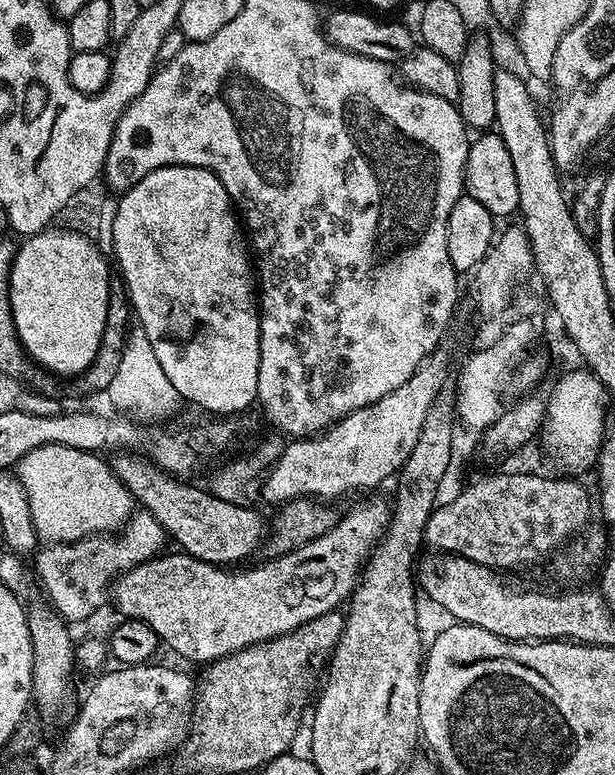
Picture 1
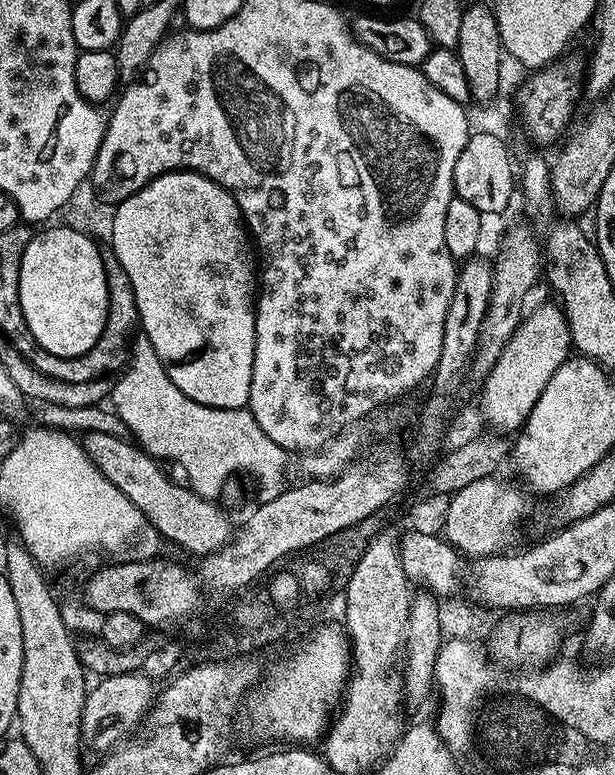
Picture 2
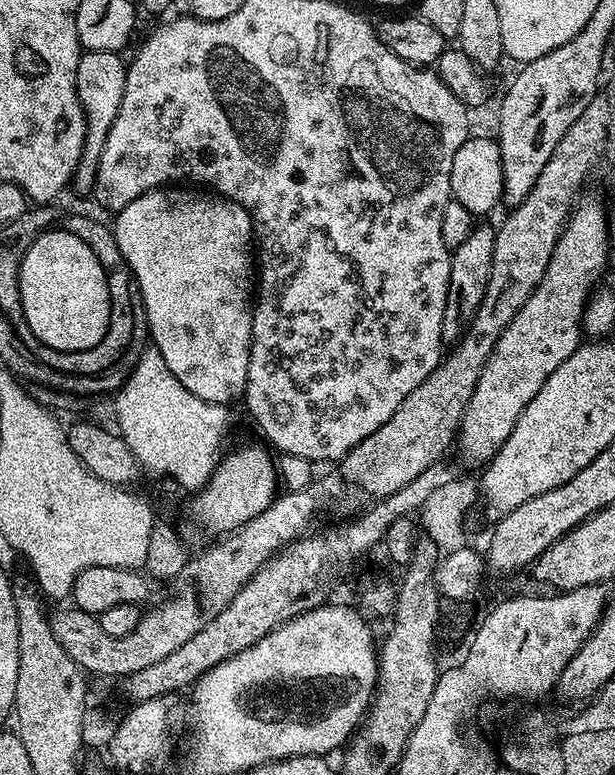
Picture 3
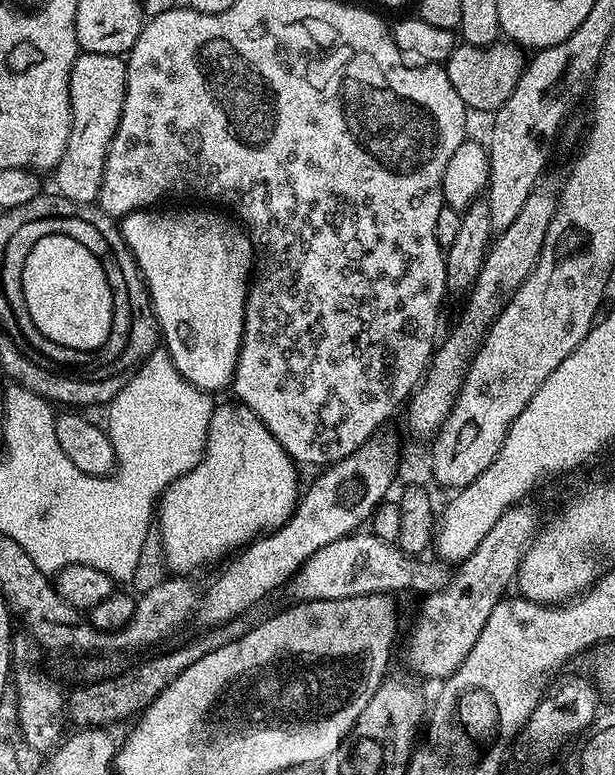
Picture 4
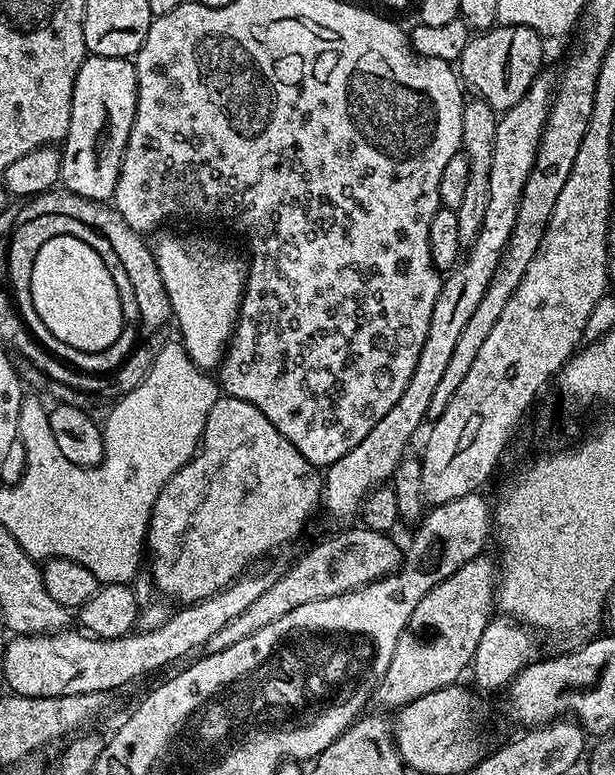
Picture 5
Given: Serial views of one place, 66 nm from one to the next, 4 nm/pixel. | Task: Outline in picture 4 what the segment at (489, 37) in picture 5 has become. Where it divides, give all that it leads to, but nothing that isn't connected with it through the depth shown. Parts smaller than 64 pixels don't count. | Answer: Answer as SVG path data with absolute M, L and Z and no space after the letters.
M497 42L485 48L475 48L472 44L457 43L456 49L443 65L450 78L450 86L458 90L458 98L462 98L465 109L476 112L495 114L497 110L514 94L514 86L518 86L520 75L526 67L526 55L520 48L512 44Z

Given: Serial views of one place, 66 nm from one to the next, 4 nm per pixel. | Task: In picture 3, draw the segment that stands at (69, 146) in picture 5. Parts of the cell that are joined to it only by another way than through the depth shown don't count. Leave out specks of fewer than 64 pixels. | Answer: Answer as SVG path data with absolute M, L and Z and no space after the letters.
M85 51L76 67L76 93L84 111L84 125L86 126L84 149L74 177L74 188L80 191L77 193L88 194L96 187L96 171L102 154L102 146L106 142L106 134L110 134L110 126L118 114L118 106L122 106L122 94L126 90L128 69L124 58L118 52Z

